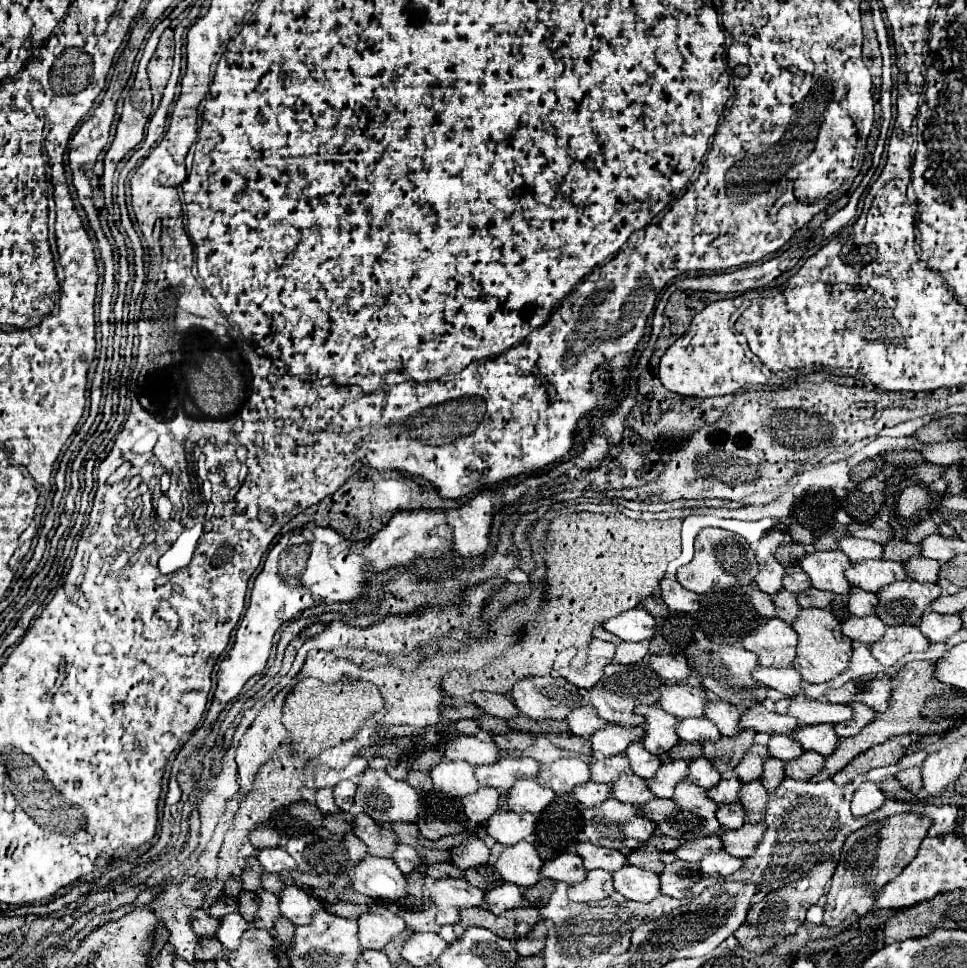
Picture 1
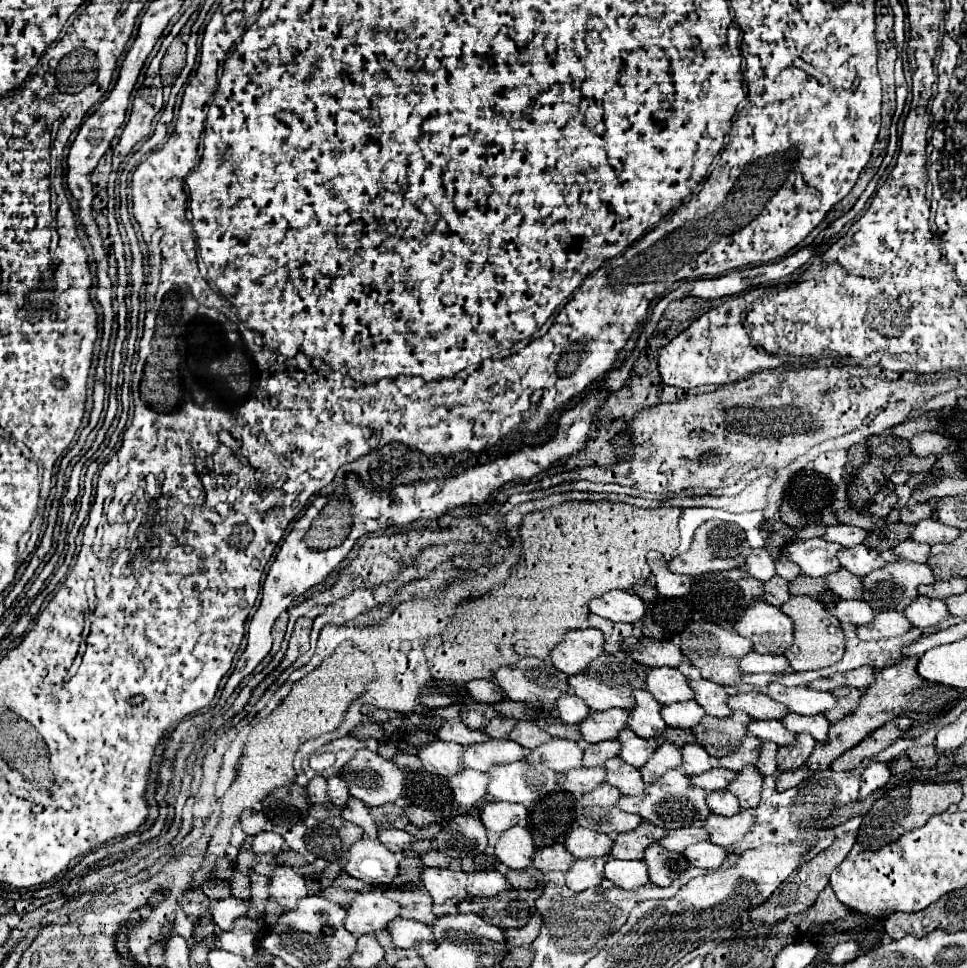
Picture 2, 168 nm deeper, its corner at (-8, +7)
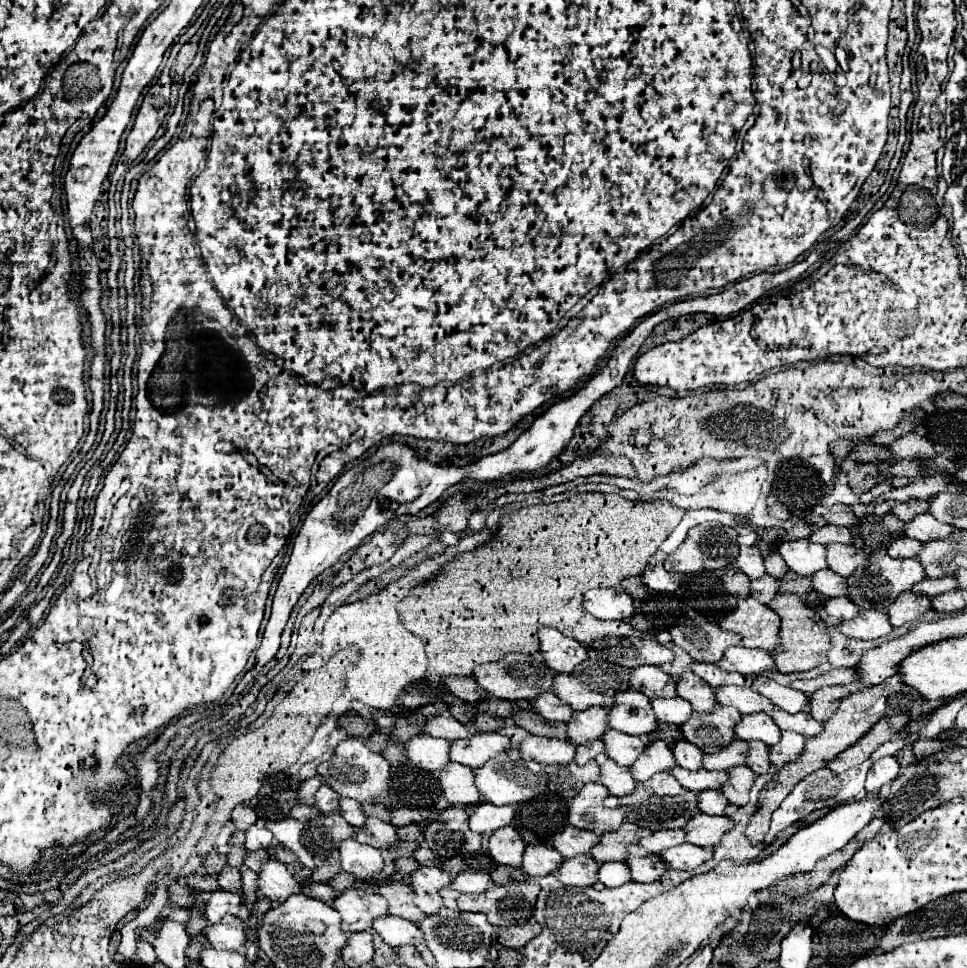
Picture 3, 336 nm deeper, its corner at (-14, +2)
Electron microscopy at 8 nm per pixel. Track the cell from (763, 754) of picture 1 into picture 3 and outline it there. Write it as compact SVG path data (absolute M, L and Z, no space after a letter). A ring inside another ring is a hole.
M734 740L728 748L720 750L718 754L706 754L704 756L704 768L728 772L734 766L746 764L746 758L748 758L748 742L746 740Z

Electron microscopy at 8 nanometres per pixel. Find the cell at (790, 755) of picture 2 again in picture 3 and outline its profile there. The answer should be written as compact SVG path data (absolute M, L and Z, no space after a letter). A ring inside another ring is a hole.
M782 732L778 746L770 748L770 762L776 768L784 768L784 766L792 764L804 752L804 744L806 744L806 738L802 734Z

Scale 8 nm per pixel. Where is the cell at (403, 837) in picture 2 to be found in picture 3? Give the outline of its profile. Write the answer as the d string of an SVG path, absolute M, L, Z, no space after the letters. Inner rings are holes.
M368 818L366 820L366 830L356 830L354 838L358 842L364 842L364 844L370 844L374 848L380 848L380 850L388 850L392 844L396 844L400 838L398 838L398 828L388 824L388 822L382 822L378 818Z

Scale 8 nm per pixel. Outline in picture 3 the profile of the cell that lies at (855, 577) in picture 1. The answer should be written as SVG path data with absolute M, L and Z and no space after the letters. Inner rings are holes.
M828 544L828 566L830 570L842 574L842 576L852 576L856 568L862 568L868 564L868 554L864 550L858 550L854 546L846 544Z

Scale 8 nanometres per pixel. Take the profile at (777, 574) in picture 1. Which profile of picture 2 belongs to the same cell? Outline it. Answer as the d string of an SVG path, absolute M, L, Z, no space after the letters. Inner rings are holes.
M764 547L752 549L752 553L750 553L748 563L744 565L744 569L752 577L756 577L760 581L768 581L768 579L772 579L776 575L776 571L774 571L774 559L770 557L770 553Z

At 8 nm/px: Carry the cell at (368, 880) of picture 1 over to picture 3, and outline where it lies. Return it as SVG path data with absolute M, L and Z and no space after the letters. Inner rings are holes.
M350 838L340 844L340 864L344 872L352 874L358 880L368 882L378 872L382 872L384 858L380 850L368 844L360 844L354 838Z

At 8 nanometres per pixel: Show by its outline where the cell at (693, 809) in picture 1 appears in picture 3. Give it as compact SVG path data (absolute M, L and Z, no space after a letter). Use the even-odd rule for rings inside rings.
M662 772L662 774L654 774L644 784L638 784L634 794L620 798L620 806L628 806L630 812L626 820L638 822L638 826L642 828L650 828L652 832L674 830L674 828L684 828L688 820L698 812L698 794L680 786L670 772Z

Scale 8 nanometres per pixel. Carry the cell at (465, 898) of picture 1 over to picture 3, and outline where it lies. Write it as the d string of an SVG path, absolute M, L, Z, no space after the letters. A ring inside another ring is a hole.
M426 866L418 868L412 874L412 890L416 892L416 898L414 898L416 906L426 914L438 912L438 908L442 906L440 888L444 888L450 880L452 876L448 876L440 868L426 868Z

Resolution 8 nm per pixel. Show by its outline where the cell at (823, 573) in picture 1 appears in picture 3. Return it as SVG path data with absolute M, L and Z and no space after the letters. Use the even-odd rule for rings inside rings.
M792 540L792 542L780 542L776 550L790 566L790 570L794 570L800 576L810 578L818 570L828 568L824 544L814 544L810 540Z

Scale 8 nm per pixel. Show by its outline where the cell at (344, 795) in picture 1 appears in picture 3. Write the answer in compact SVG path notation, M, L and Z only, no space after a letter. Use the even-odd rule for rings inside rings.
M322 782L316 798L316 808L320 812L334 812L338 810L338 806L340 806L340 796L330 786L326 786L326 782Z

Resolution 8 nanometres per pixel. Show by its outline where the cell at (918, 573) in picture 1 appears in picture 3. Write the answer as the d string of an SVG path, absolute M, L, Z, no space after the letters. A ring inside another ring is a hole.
M898 538L890 544L888 548L888 556L892 558L916 558L922 550L922 542L918 540L910 540L910 538Z

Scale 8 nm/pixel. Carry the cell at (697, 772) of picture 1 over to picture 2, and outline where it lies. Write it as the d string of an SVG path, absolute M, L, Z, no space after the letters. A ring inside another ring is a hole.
M698 743L682 745L680 753L682 753L682 769L686 771L686 775L698 775L712 769L710 755Z

